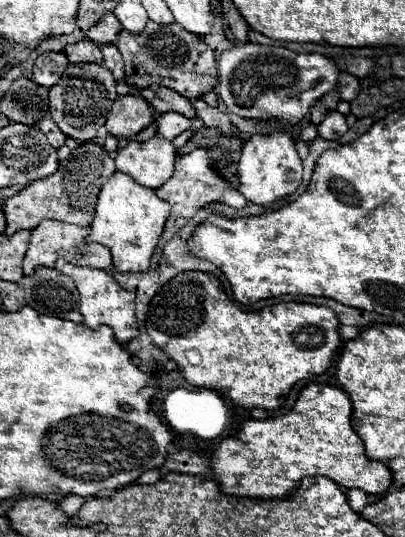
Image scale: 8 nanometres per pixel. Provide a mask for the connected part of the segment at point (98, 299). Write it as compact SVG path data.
M57 260L55 268L75 282L75 286L79 290L79 310L89 328L99 328L101 324L111 326L119 344L127 344L131 338L137 336L139 324L137 324L137 316L135 316L135 294L129 290L123 290L109 272L97 270L97 268L73 266L67 260Z

